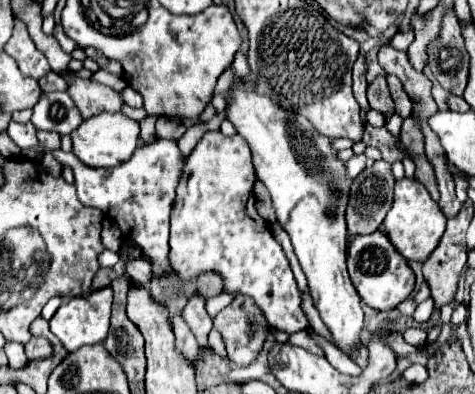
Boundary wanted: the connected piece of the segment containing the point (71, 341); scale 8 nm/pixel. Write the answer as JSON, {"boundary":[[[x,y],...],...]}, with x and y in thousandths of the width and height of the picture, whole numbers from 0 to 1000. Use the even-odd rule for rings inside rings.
{"boundary":[[[215,731],[202,736],[194,746],[185,746],[181,756],[152,756],[147,766],[135,766],[122,792],[114,797],[114,807],[105,812],[105,838],[122,853],[122,863],[131,868],[131,878],[143,893],[160,893],[173,878],[185,873],[211,873],[223,863],[227,848],[227,827],[232,827],[232,777],[236,777],[236,731]]]}

